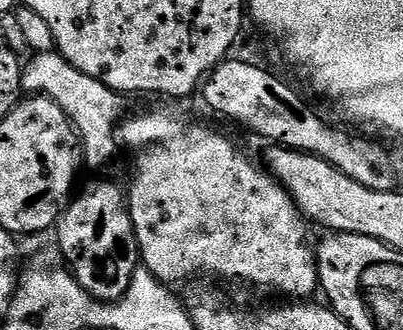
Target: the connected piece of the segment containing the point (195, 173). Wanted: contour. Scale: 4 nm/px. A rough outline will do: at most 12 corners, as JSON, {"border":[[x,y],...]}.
{"border":[[122,119],[140,263],[318,291],[310,221],[229,136]]}

